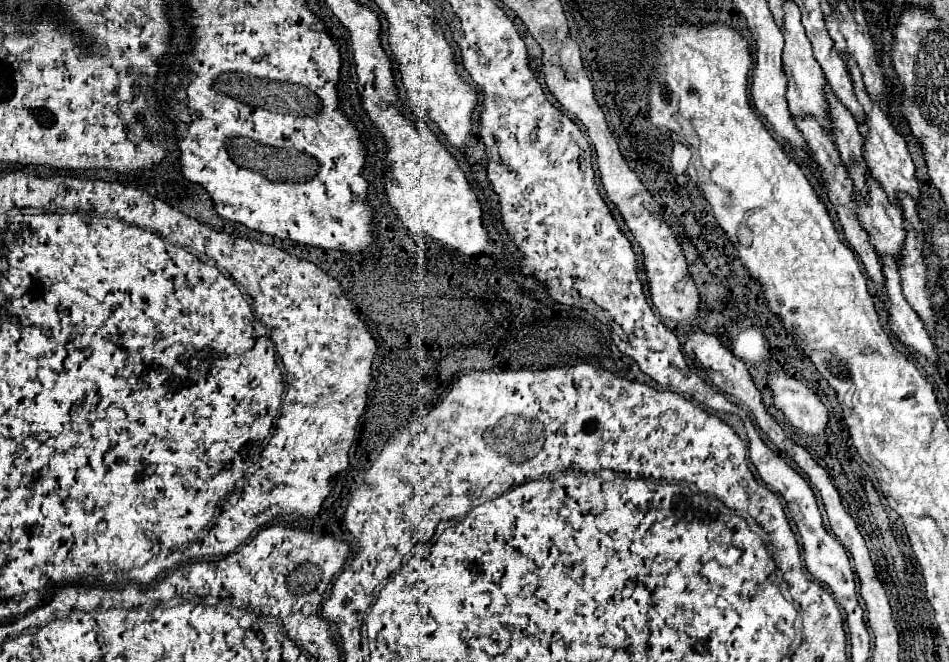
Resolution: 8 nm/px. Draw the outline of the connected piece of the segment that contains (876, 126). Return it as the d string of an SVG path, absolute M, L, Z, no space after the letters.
M848 57L848 61L846 61L846 69L848 69L848 73L850 73L856 99L860 101L860 105L862 105L862 109L864 109L864 113L866 113L866 119L864 119L858 127L860 127L860 133L862 133L862 137L864 137L862 151L864 151L864 159L866 159L866 163L868 163L870 173L874 175L874 179L880 181L882 189L886 191L886 195L888 195L888 199L890 199L892 203L896 203L896 197L894 197L896 191L910 193L914 199L918 199L918 197L920 197L920 183L918 183L918 179L916 179L916 175L914 175L914 169L916 169L916 167L914 167L914 163L912 163L912 159L910 159L910 153L908 153L908 149L906 149L904 137L894 131L894 127L892 127L892 123L890 123L886 111L884 111L876 101L870 99L870 95L868 95L868 91L866 91L866 85L864 85L864 81L862 81L862 73L860 73L860 69L858 69L858 65L856 65L856 61L854 61L852 57Z

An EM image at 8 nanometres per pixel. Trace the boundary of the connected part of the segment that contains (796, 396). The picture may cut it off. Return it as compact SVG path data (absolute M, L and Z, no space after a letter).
M768 373L768 389L772 391L774 407L780 409L794 427L808 435L816 435L826 427L828 409L802 381L782 373Z

